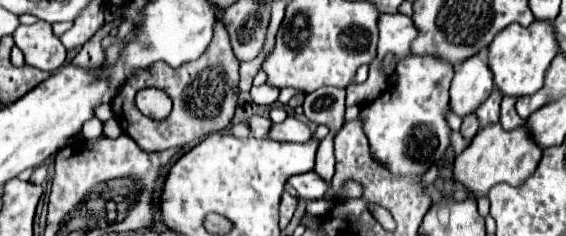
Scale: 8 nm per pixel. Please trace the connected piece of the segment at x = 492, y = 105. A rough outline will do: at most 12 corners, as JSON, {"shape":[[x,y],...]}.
{"shape":[[498,89],[480,105],[476,117],[480,129],[498,123],[500,95]]}

